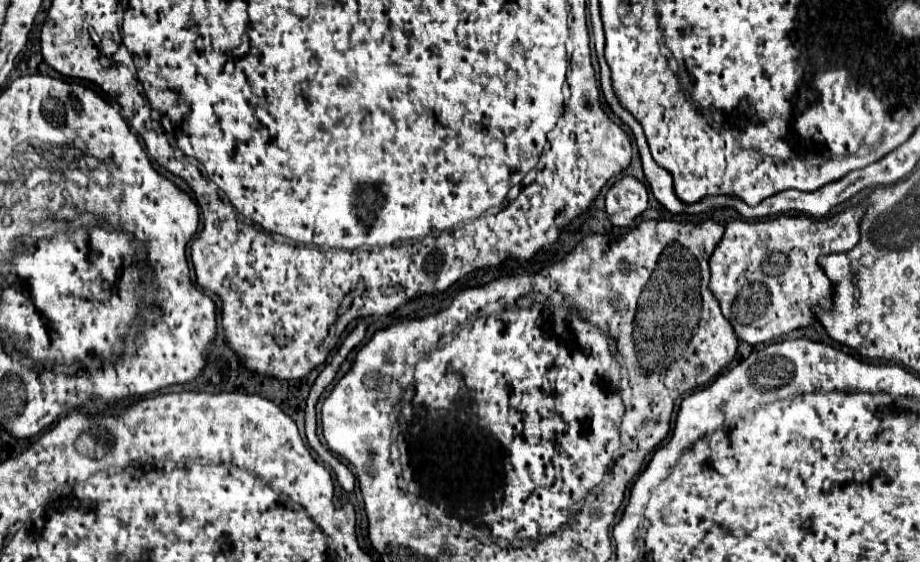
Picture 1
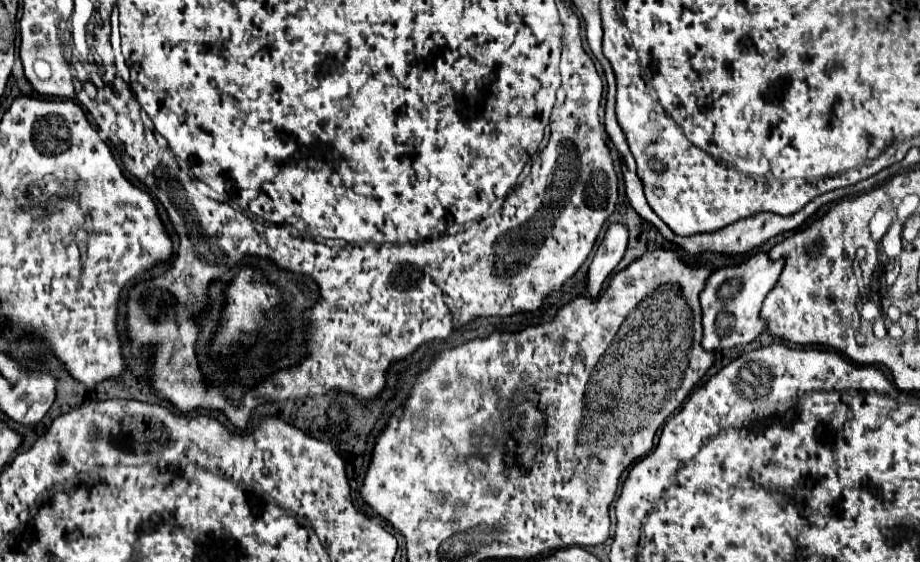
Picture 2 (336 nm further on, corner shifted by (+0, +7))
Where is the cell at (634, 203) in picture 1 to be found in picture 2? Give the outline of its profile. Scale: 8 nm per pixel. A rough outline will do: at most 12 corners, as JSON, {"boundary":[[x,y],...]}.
{"boundary":[[609,225],[587,273],[597,297],[605,277],[623,259],[627,227]]}

